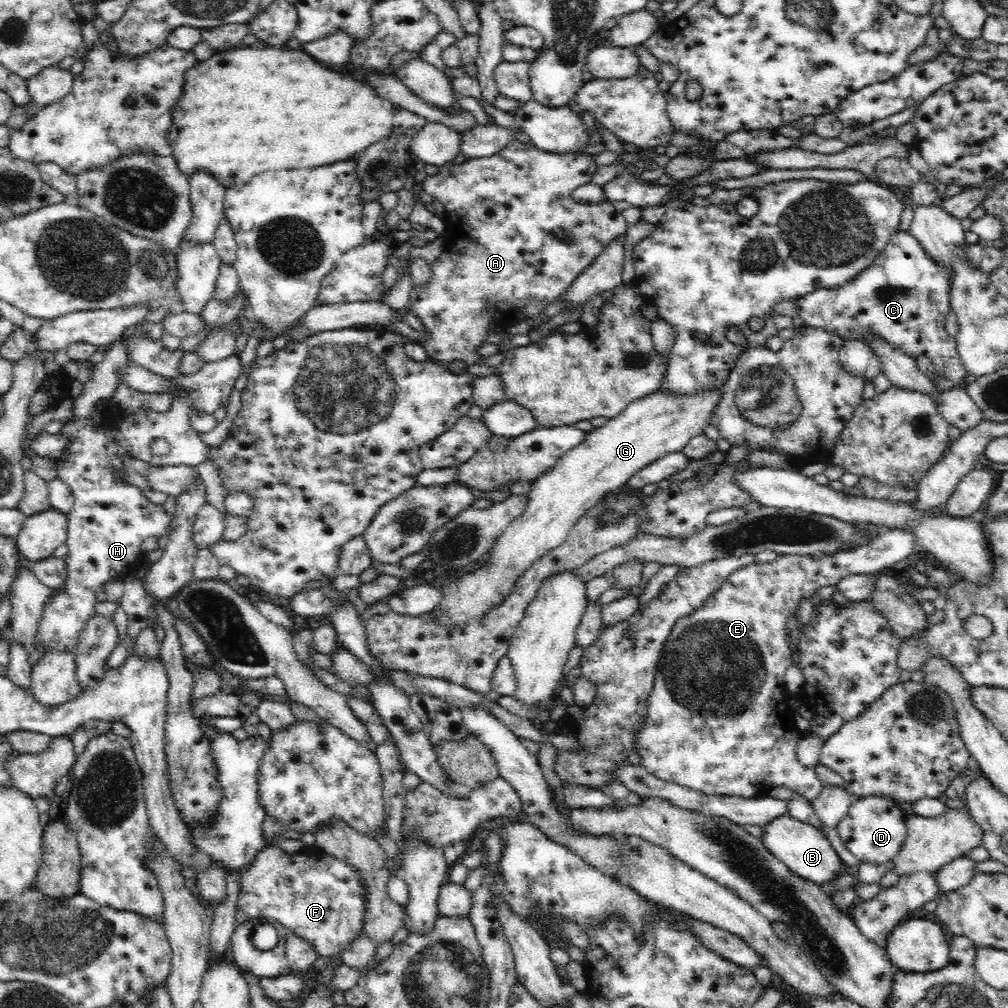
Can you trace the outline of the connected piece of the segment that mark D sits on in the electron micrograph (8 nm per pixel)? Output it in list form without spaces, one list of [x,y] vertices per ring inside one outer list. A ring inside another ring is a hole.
[[[868,795],[852,798],[846,814],[833,827],[836,828],[838,838],[842,840],[846,850],[849,850],[861,864],[874,863],[889,868],[906,842],[906,820],[906,812],[889,796]]]

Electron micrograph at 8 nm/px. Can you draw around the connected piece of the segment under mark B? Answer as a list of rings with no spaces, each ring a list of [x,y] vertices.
[[[787,814],[766,824],[763,827],[761,838],[771,854],[784,863],[794,874],[806,882],[813,882],[820,887],[836,880],[846,868],[820,829],[809,823],[798,821]]]

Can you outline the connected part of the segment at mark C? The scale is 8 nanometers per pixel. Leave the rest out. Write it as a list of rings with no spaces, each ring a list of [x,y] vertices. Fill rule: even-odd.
[[[899,229],[883,252],[854,280],[836,290],[807,292],[794,297],[793,302],[805,326],[826,329],[844,340],[860,340],[874,333],[912,358],[919,354],[930,356],[936,372],[947,374],[954,383],[962,383],[967,371],[957,353],[955,338],[944,330],[946,314],[951,309],[950,290],[952,267],[934,261],[909,231]]]

